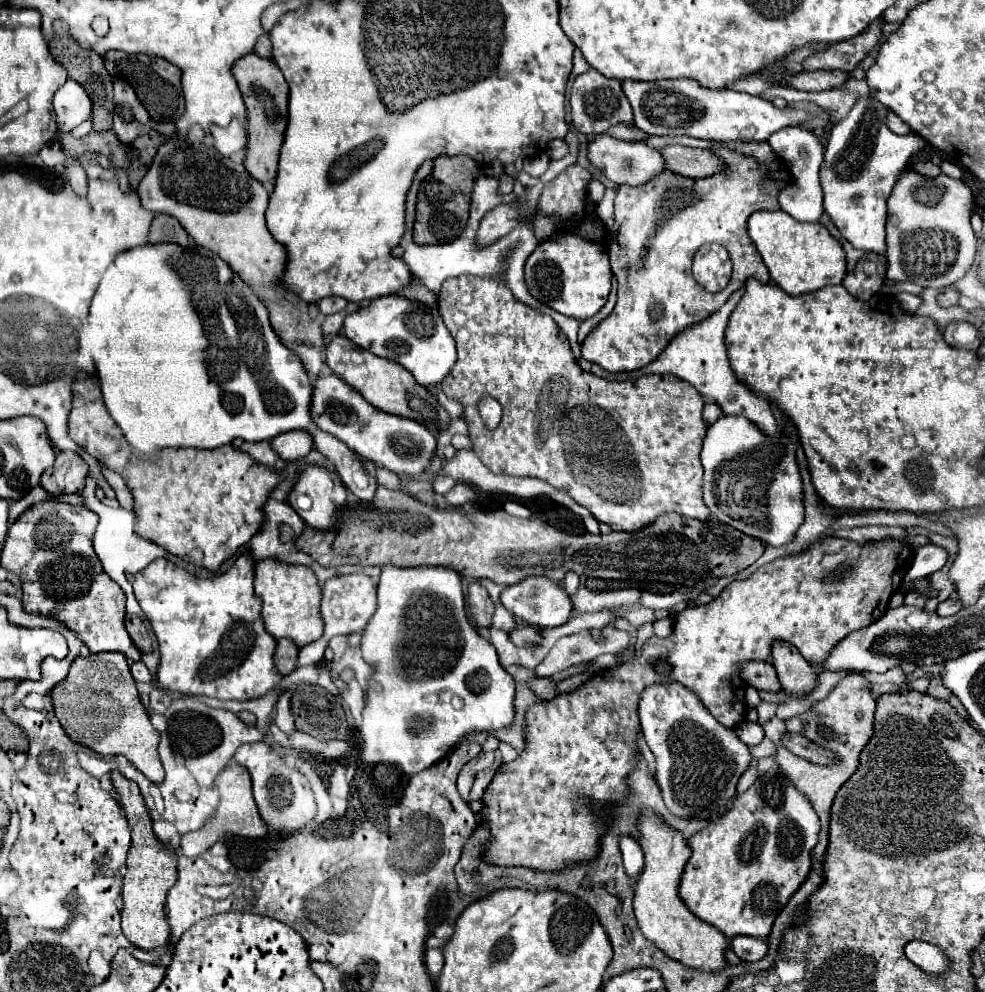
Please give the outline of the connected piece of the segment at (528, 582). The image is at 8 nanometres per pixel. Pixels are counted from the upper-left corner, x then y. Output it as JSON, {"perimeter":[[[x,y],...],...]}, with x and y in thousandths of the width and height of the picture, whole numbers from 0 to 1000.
{"perimeter":[[[534,581],[532,585],[528,585],[526,589],[514,591],[512,597],[508,599],[510,609],[520,617],[520,621],[526,627],[532,629],[540,629],[546,633],[562,633],[562,631],[571,631],[573,627],[577,627],[583,611],[579,601],[573,597],[573,593],[569,589],[564,589],[562,585],[554,583],[554,581]]]}

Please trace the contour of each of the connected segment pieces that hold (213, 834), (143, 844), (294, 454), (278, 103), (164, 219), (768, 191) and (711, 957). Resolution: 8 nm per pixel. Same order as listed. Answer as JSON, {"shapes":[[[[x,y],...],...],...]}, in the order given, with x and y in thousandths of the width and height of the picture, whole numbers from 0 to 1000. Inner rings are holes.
{"shapes":[[[[236,768],[231,774],[227,774],[227,778],[223,778],[219,782],[217,790],[223,796],[223,813],[221,813],[219,821],[207,831],[207,835],[203,835],[199,839],[191,839],[185,843],[183,855],[189,863],[203,863],[225,841],[242,841],[242,843],[250,843],[250,845],[268,845],[270,843],[270,831],[262,823],[262,815],[260,815],[260,808],[256,802],[256,786],[252,782],[252,776],[246,774],[244,770]]],[[[114,776],[114,792],[122,802],[122,813],[128,819],[132,837],[134,837],[134,853],[128,865],[128,881],[124,891],[124,940],[126,944],[140,954],[142,958],[156,958],[171,950],[173,946],[173,933],[169,929],[169,923],[164,919],[169,909],[169,899],[179,889],[179,861],[177,855],[166,851],[158,845],[154,839],[154,825],[150,821],[150,815],[146,810],[146,804],[140,796],[140,792],[126,784],[120,776]]],[[[305,433],[284,438],[276,444],[276,452],[290,466],[298,466],[303,462],[309,462],[315,456],[315,450],[317,450],[317,440],[313,440],[311,435],[305,435]]],[[[260,54],[246,56],[236,67],[236,77],[242,83],[250,111],[252,111],[252,155],[248,161],[250,171],[266,185],[280,179],[282,153],[288,143],[290,117],[292,117],[292,85],[284,69],[274,58],[264,58]]],[[[158,216],[152,228],[152,246],[162,246],[162,244],[177,244],[183,246],[185,250],[193,248],[189,232],[183,228],[183,224],[175,218],[169,216]]],[[[723,149],[725,155],[729,155],[737,165],[737,175],[725,175],[719,179],[694,179],[682,173],[674,173],[664,177],[654,188],[629,188],[627,198],[623,204],[623,228],[617,240],[617,258],[621,274],[627,282],[627,304],[621,313],[621,317],[611,323],[591,345],[591,361],[611,369],[613,373],[627,377],[627,375],[642,375],[648,371],[658,369],[664,365],[672,353],[680,347],[684,339],[694,335],[696,331],[717,323],[721,317],[725,317],[743,294],[753,290],[759,280],[768,280],[770,284],[778,286],[782,282],[782,276],[768,254],[768,248],[759,240],[757,224],[759,218],[770,212],[790,212],[790,194],[800,185],[802,173],[800,167],[790,161],[786,167],[768,163],[765,159],[739,153],[737,149]],[[727,244],[735,248],[741,256],[741,262],[745,266],[741,284],[731,294],[717,294],[703,278],[703,260],[707,252],[713,246]]],[[[654,817],[648,823],[648,839],[650,839],[650,855],[654,859],[654,877],[646,885],[644,895],[644,921],[654,944],[664,950],[670,958],[680,966],[690,968],[696,974],[705,974],[711,978],[729,978],[737,974],[735,958],[739,956],[739,948],[731,938],[717,931],[709,923],[705,923],[696,911],[690,907],[688,893],[694,879],[694,873],[701,865],[701,853],[692,839],[686,839],[668,819]]]]}

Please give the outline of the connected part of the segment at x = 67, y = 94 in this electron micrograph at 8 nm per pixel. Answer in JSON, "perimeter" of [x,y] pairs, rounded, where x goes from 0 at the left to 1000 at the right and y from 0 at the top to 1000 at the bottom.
{"perimeter":[[[67,81],[67,85],[55,95],[55,113],[59,119],[59,131],[71,133],[75,127],[91,119],[93,103],[79,83]]]}

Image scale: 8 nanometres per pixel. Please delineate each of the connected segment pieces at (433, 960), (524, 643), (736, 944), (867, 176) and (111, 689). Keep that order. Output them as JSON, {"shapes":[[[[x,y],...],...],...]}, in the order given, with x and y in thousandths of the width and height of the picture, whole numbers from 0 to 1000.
{"shapes":[[[[435,958],[431,961],[431,972],[434,980],[437,980],[439,984],[445,984],[451,972],[450,962],[447,962],[447,958]]],[[[524,631],[516,637],[516,643],[528,653],[536,653],[548,645],[548,635],[540,631]]],[[[747,944],[741,948],[741,956],[747,960],[747,964],[751,968],[759,968],[759,970],[765,970],[765,968],[772,968],[778,958],[780,958],[780,952],[778,948],[772,948],[772,946],[761,946],[761,944]]],[[[887,97],[873,99],[869,107],[863,111],[863,115],[845,127],[845,133],[841,137],[841,145],[837,151],[837,165],[832,167],[832,185],[837,194],[837,214],[843,218],[847,228],[853,232],[853,236],[867,248],[877,254],[891,254],[897,256],[899,244],[897,244],[897,226],[899,226],[899,202],[906,194],[908,183],[912,181],[912,175],[916,169],[920,169],[922,161],[930,157],[934,151],[940,149],[940,141],[924,133],[919,137],[913,137],[899,129],[899,107],[895,107]]],[[[104,657],[79,661],[71,671],[69,681],[53,694],[53,708],[59,728],[75,748],[89,752],[104,762],[124,760],[150,786],[158,790],[166,786],[166,774],[160,762],[162,738],[152,730],[126,659]]]]}

